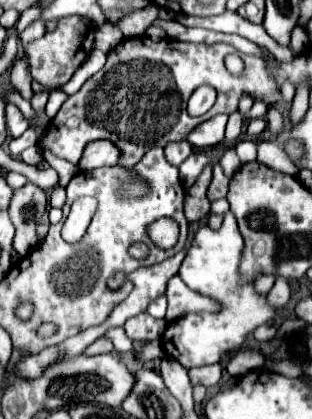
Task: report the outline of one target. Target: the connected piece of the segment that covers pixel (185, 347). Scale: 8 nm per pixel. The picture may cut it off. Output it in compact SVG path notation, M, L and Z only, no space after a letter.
M232 212L224 214L224 224L220 230L210 230L208 226L204 226L196 232L192 240L192 246L182 262L178 276L190 290L202 296L210 296L220 306L220 310L184 314L182 318L176 318L168 324L162 336L164 350L170 356L174 356L184 368L218 362L226 352L238 350L258 326L274 320L278 312L278 308L266 300L266 294L256 292L254 282L242 276L240 272L242 250L244 250L244 238L238 230Z

